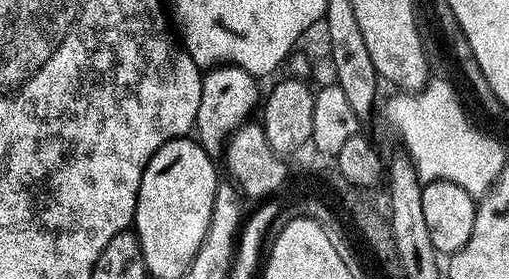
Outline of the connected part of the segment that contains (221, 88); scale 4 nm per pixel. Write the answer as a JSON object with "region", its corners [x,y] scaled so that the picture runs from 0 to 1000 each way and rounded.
{"region":[[[422,233],[399,258],[393,384],[385,398],[379,473],[401,545],[415,556],[434,552],[444,530],[444,509],[462,470],[473,448],[485,444],[497,423],[491,419],[497,405],[501,416],[511,376],[507,305],[511,305],[509,280],[497,276],[487,254],[462,233]]]}

